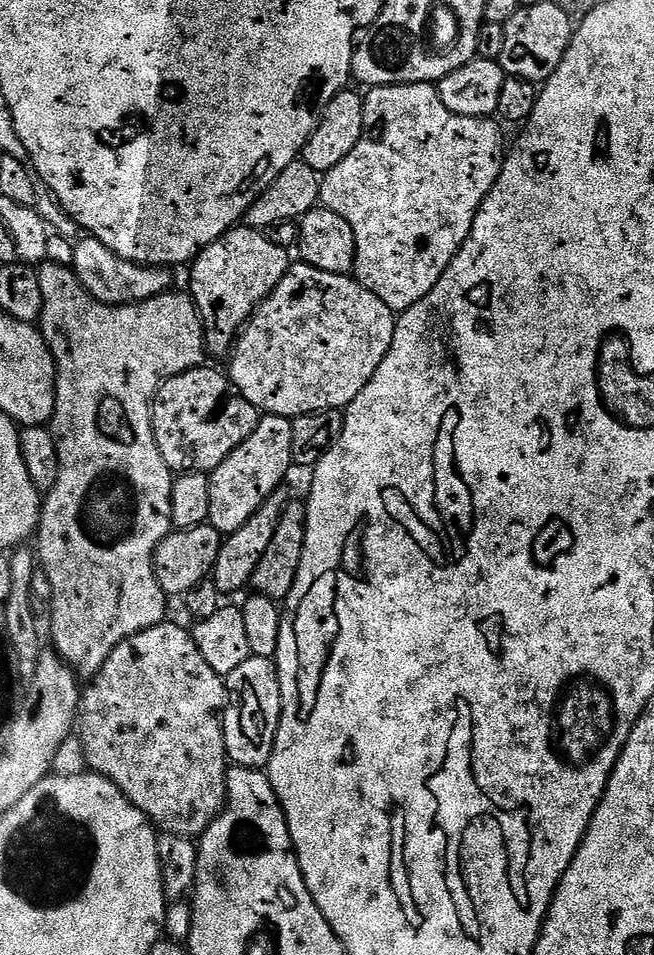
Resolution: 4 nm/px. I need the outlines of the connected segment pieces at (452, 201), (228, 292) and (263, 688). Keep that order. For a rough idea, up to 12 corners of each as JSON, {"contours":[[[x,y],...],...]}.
{"contours":[[[431,83],[364,96],[323,173],[355,279],[434,290],[502,170],[495,119]],[[237,226],[191,261],[209,353],[227,353],[288,272]],[[249,656],[226,678],[228,759],[267,769],[280,729],[275,663]]]}

